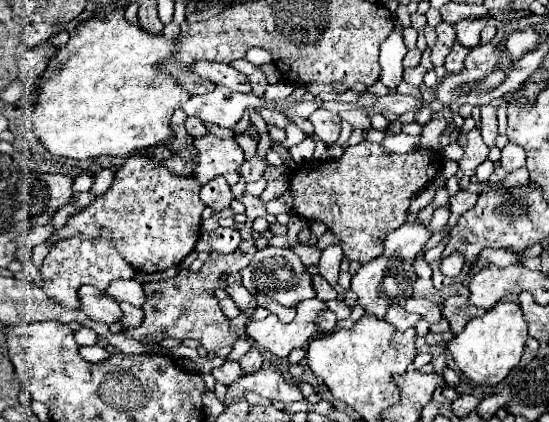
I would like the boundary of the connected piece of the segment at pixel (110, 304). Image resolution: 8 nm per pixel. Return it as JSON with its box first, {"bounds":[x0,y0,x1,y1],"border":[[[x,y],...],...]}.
{"bounds":[78,286,122,326],"border":[[[82,286],[78,290],[78,298],[80,298],[80,310],[86,312],[86,316],[94,322],[104,322],[110,326],[122,316],[118,304],[110,296],[92,286]]]}

